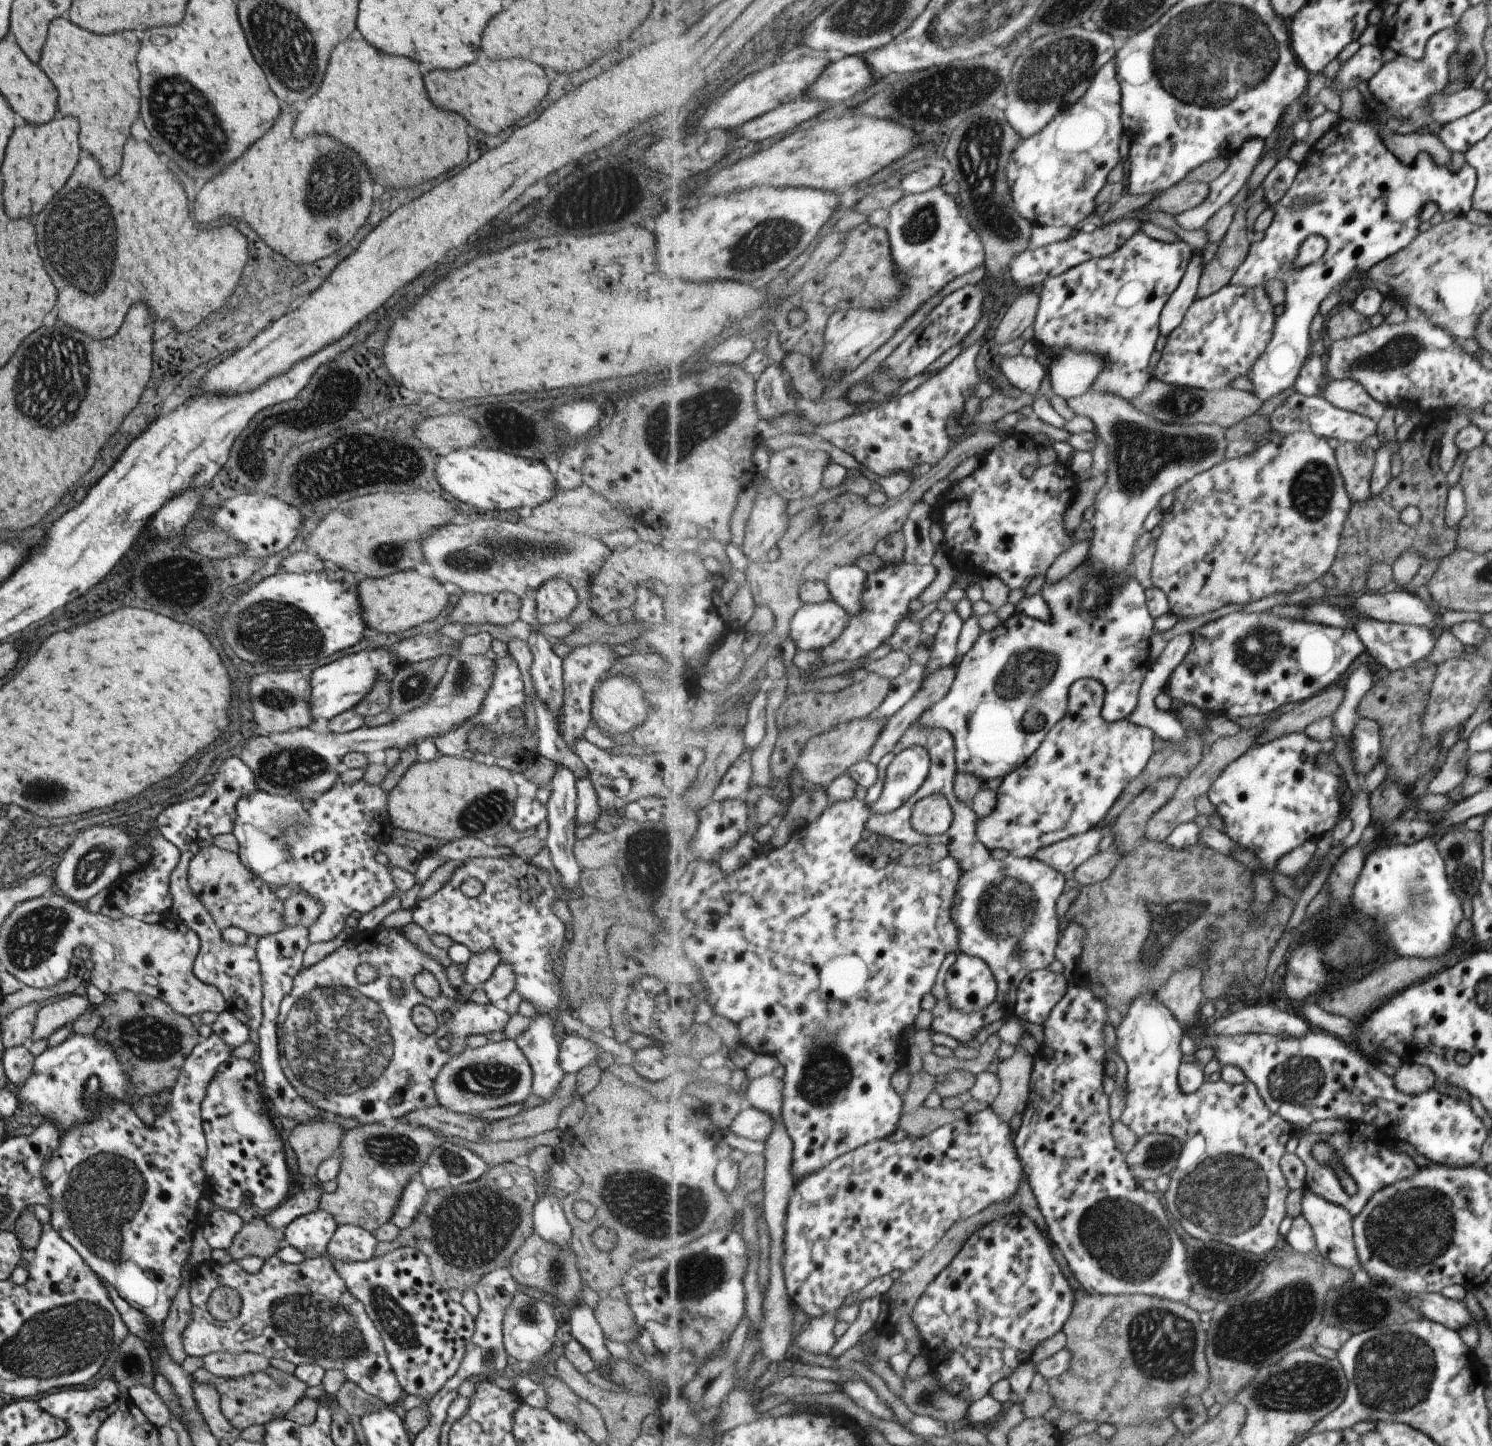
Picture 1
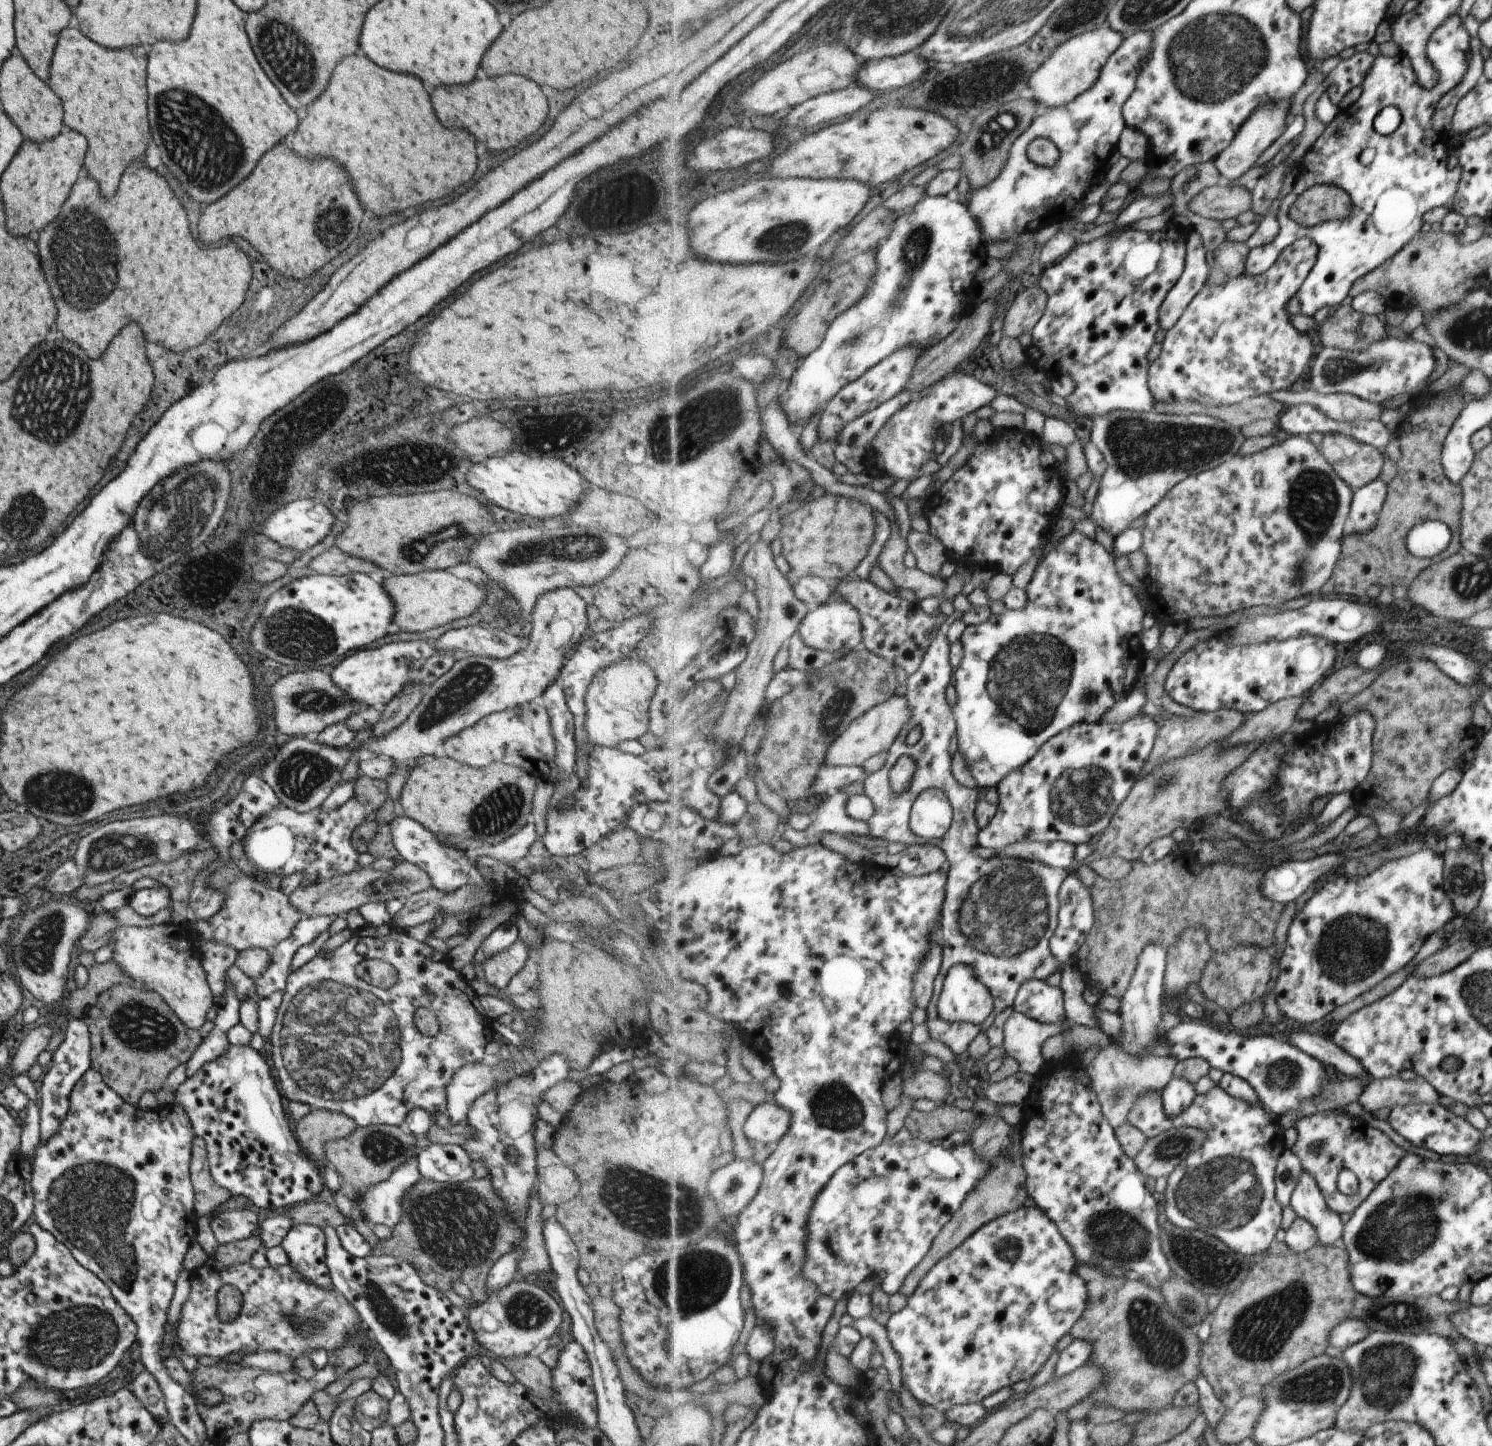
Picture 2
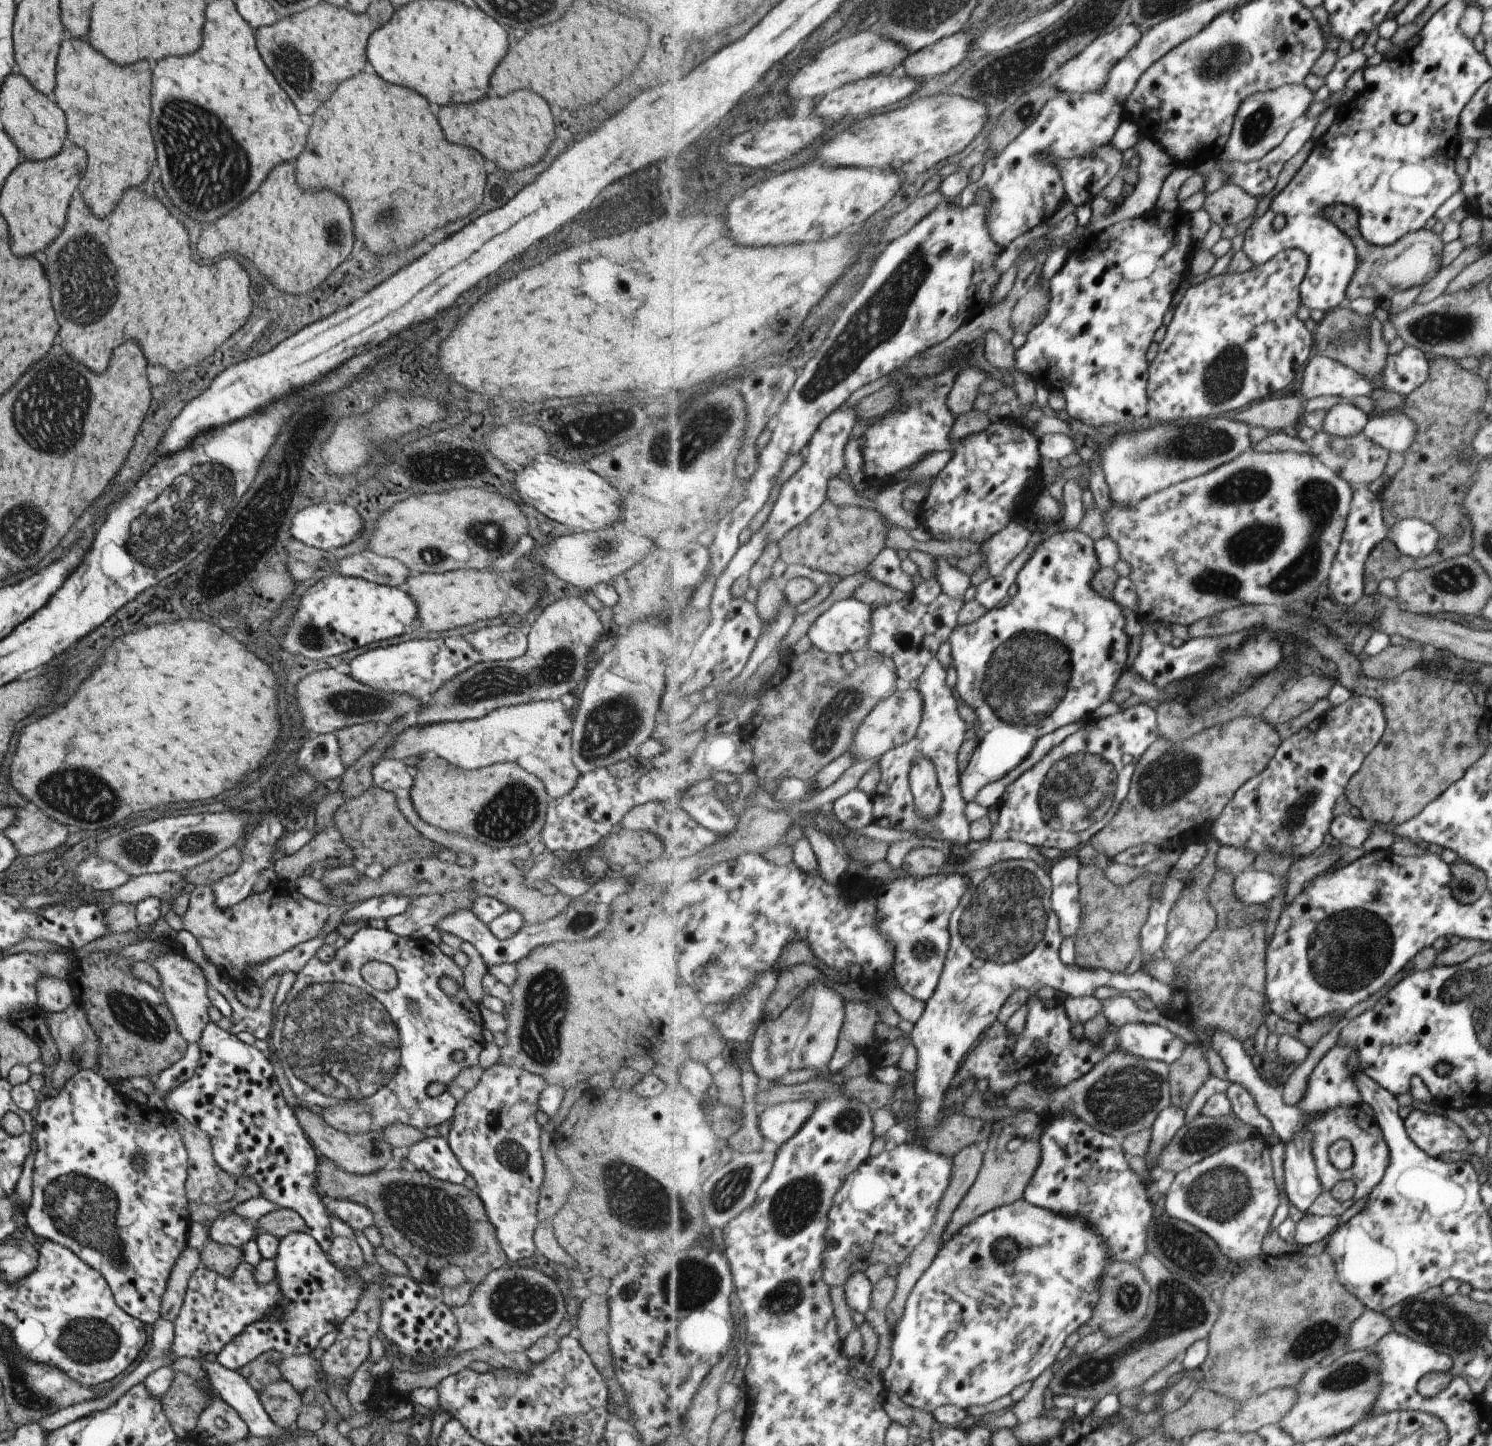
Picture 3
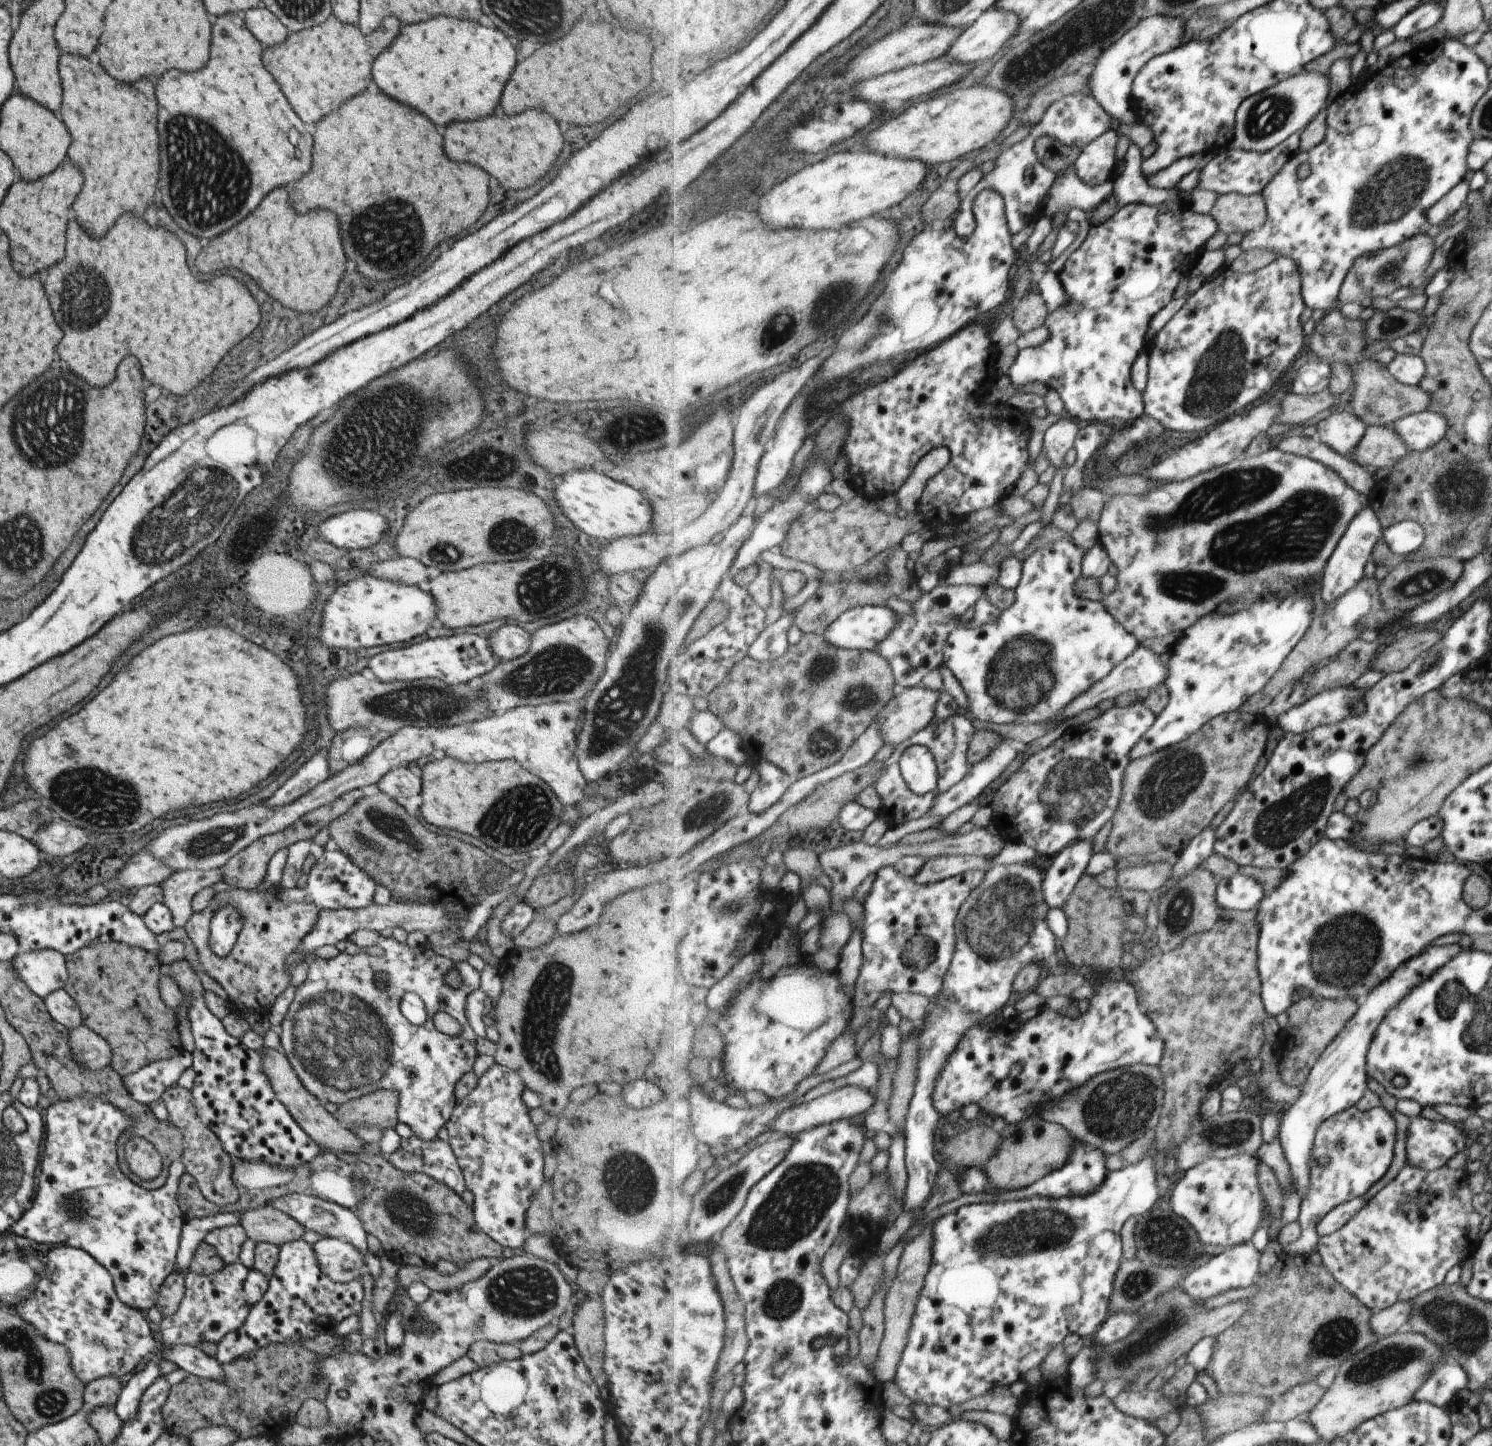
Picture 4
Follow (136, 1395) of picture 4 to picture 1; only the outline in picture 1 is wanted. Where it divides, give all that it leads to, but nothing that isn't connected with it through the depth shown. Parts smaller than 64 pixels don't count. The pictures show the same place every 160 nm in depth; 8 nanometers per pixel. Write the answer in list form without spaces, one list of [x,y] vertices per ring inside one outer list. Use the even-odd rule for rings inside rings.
[[[275,1255],[266,1258],[261,1265],[261,1268],[257,1273],[249,1274],[245,1272],[236,1261],[229,1261],[225,1265],[217,1264],[211,1258],[208,1261],[203,1261],[193,1268],[188,1280],[188,1297],[190,1300],[190,1321],[188,1325],[182,1330],[181,1340],[183,1345],[183,1350],[186,1355],[197,1356],[197,1358],[203,1358],[205,1355],[211,1353],[229,1353],[232,1355],[238,1355],[241,1353],[253,1353],[260,1354],[265,1357],[267,1360],[270,1358],[282,1358],[283,1360],[288,1360],[294,1365],[298,1364],[311,1364],[315,1363],[321,1366],[324,1371],[326,1370],[342,1370],[347,1376],[347,1380],[351,1381],[353,1384],[356,1384],[361,1390],[365,1391],[368,1395],[375,1397],[383,1401],[387,1406],[397,1403],[397,1398],[399,1396],[405,1396],[402,1387],[397,1384],[395,1375],[391,1370],[390,1364],[388,1363],[386,1352],[384,1351],[384,1346],[380,1337],[380,1334],[377,1332],[377,1329],[373,1326],[369,1317],[365,1314],[364,1306],[356,1298],[353,1298],[349,1291],[346,1290],[344,1282],[340,1279],[340,1276],[336,1273],[336,1270],[332,1267],[330,1260],[327,1256],[323,1257],[313,1257],[312,1259],[303,1259],[301,1262],[298,1262],[296,1265],[291,1263],[281,1262]],[[217,1285],[225,1285],[229,1288],[235,1290],[239,1293],[240,1296],[240,1313],[237,1315],[237,1318],[219,1322],[210,1316],[206,1307],[206,1300],[211,1294],[211,1291]]]

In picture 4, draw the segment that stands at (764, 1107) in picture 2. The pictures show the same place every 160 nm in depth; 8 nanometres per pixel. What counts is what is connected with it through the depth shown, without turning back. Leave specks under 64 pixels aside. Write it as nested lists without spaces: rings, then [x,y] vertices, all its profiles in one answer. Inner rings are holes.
[[[847,1086],[837,1091],[829,1091],[810,1102],[801,1102],[801,1104],[793,1104],[791,1108],[783,1110],[781,1116],[777,1116],[777,1120],[771,1126],[771,1134],[777,1136],[797,1137],[801,1132],[812,1130],[817,1126],[831,1124],[837,1120],[845,1120],[845,1118],[857,1118],[861,1114],[865,1114],[873,1104],[876,1097],[872,1091],[857,1088],[857,1086]]]

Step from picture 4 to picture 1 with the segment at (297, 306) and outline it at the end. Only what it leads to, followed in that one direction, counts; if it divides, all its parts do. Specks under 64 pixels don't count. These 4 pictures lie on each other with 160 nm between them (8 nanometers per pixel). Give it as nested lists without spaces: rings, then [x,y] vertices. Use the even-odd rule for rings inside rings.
[[[283,110],[273,128],[261,140],[257,140],[239,160],[235,160],[231,166],[227,166],[227,170],[217,174],[205,184],[205,188],[201,188],[193,204],[193,216],[199,224],[227,216],[237,218],[245,222],[273,252],[281,254],[289,262],[311,264],[331,252],[337,252],[363,226],[371,210],[371,178],[357,154],[339,142],[327,136],[295,140],[291,136],[293,122],[295,112]]]

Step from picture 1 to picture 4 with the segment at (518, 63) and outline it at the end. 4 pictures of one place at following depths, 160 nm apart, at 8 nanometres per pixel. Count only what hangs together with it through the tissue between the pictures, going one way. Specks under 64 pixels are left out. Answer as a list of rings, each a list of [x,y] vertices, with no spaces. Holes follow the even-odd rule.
[[[527,110],[511,118],[493,114],[479,122],[449,124],[443,132],[443,150],[449,160],[481,166],[505,190],[521,190],[543,178],[561,152],[561,144],[563,138],[555,120],[539,110]]]

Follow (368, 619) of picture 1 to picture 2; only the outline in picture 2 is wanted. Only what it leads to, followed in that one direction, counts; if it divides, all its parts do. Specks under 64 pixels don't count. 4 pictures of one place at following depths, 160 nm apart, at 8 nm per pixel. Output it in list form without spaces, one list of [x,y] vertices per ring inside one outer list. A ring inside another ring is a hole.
[[[442,570],[390,574],[381,584],[394,604],[392,623],[409,632],[423,632],[469,616],[483,604],[485,589],[488,587],[478,586],[468,579],[459,579]]]

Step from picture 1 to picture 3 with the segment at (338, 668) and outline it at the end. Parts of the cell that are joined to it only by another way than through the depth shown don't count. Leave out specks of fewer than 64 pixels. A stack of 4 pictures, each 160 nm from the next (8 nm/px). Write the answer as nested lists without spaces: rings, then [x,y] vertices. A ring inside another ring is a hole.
[[[447,636],[435,640],[410,640],[367,650],[361,656],[351,659],[347,676],[379,692],[423,699],[469,666],[479,662],[482,662],[481,655],[469,646],[465,636]]]

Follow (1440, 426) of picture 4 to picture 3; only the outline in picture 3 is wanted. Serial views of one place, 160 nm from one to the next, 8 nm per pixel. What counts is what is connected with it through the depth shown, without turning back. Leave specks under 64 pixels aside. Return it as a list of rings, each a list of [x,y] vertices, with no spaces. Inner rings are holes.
[[[1399,410],[1397,414],[1372,417],[1361,428],[1361,434],[1388,452],[1403,453],[1415,437],[1415,422]]]

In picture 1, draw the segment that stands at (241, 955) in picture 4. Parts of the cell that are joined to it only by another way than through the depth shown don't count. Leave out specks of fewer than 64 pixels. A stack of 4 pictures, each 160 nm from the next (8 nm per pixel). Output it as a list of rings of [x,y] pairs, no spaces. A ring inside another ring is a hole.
[[[215,845],[199,848],[198,853],[187,865],[187,882],[191,892],[201,901],[216,927],[221,931],[233,926],[243,930],[246,935],[259,938],[278,933],[286,927],[282,919],[283,903],[278,899],[277,893],[271,892],[266,882],[247,870],[235,853],[219,849]]]

